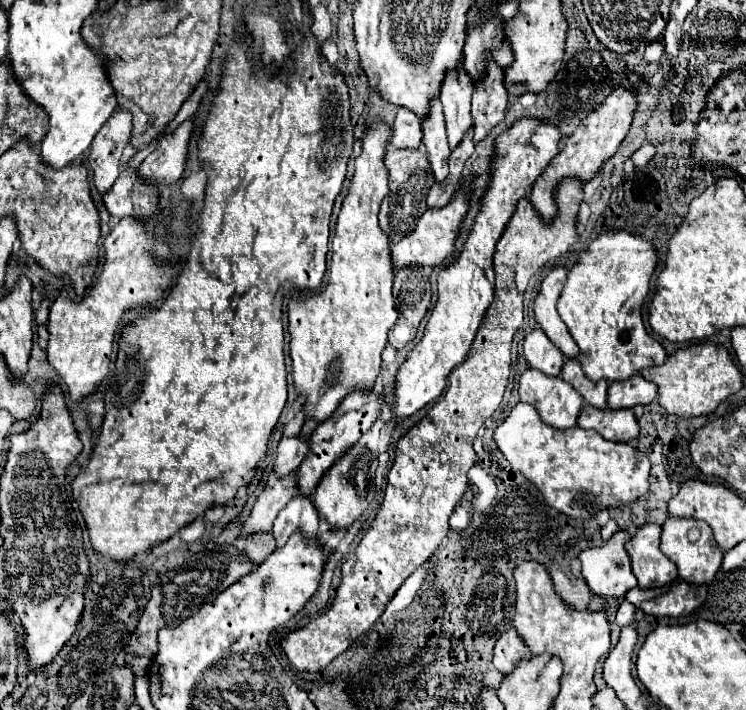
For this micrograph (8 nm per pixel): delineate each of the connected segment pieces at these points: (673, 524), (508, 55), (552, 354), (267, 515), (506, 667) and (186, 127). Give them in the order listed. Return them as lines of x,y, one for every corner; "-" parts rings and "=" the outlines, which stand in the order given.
669,517
663,523
663,535
661,535
661,551
667,555
679,569
679,577
693,585
709,585
715,577
715,573
721,567
723,551
717,547
713,533
705,521
697,519
675,519
=
503,39
501,49
497,49
497,53
493,53
493,59
501,69
507,69
513,63
513,51
509,49
509,45
505,45
505,39
=
535,327
523,341
523,353
529,363
529,367
539,369
545,375
557,377
563,367
563,353
557,349
549,337
545,337
545,331
=
297,471
289,473
289,477
277,477
275,473
269,473
263,493
257,497
255,507
243,525
243,535
271,531
277,513
293,495
297,495
=
507,629
495,643
495,649
493,649
493,665
503,673
511,673
511,669
515,667
515,663
523,657
531,657
529,653
529,647
525,645
525,641
521,641
521,635
517,633
517,629
=
189,117
171,135
163,137
157,149
141,163
139,175
151,183
179,181
185,171
193,127
193,117

